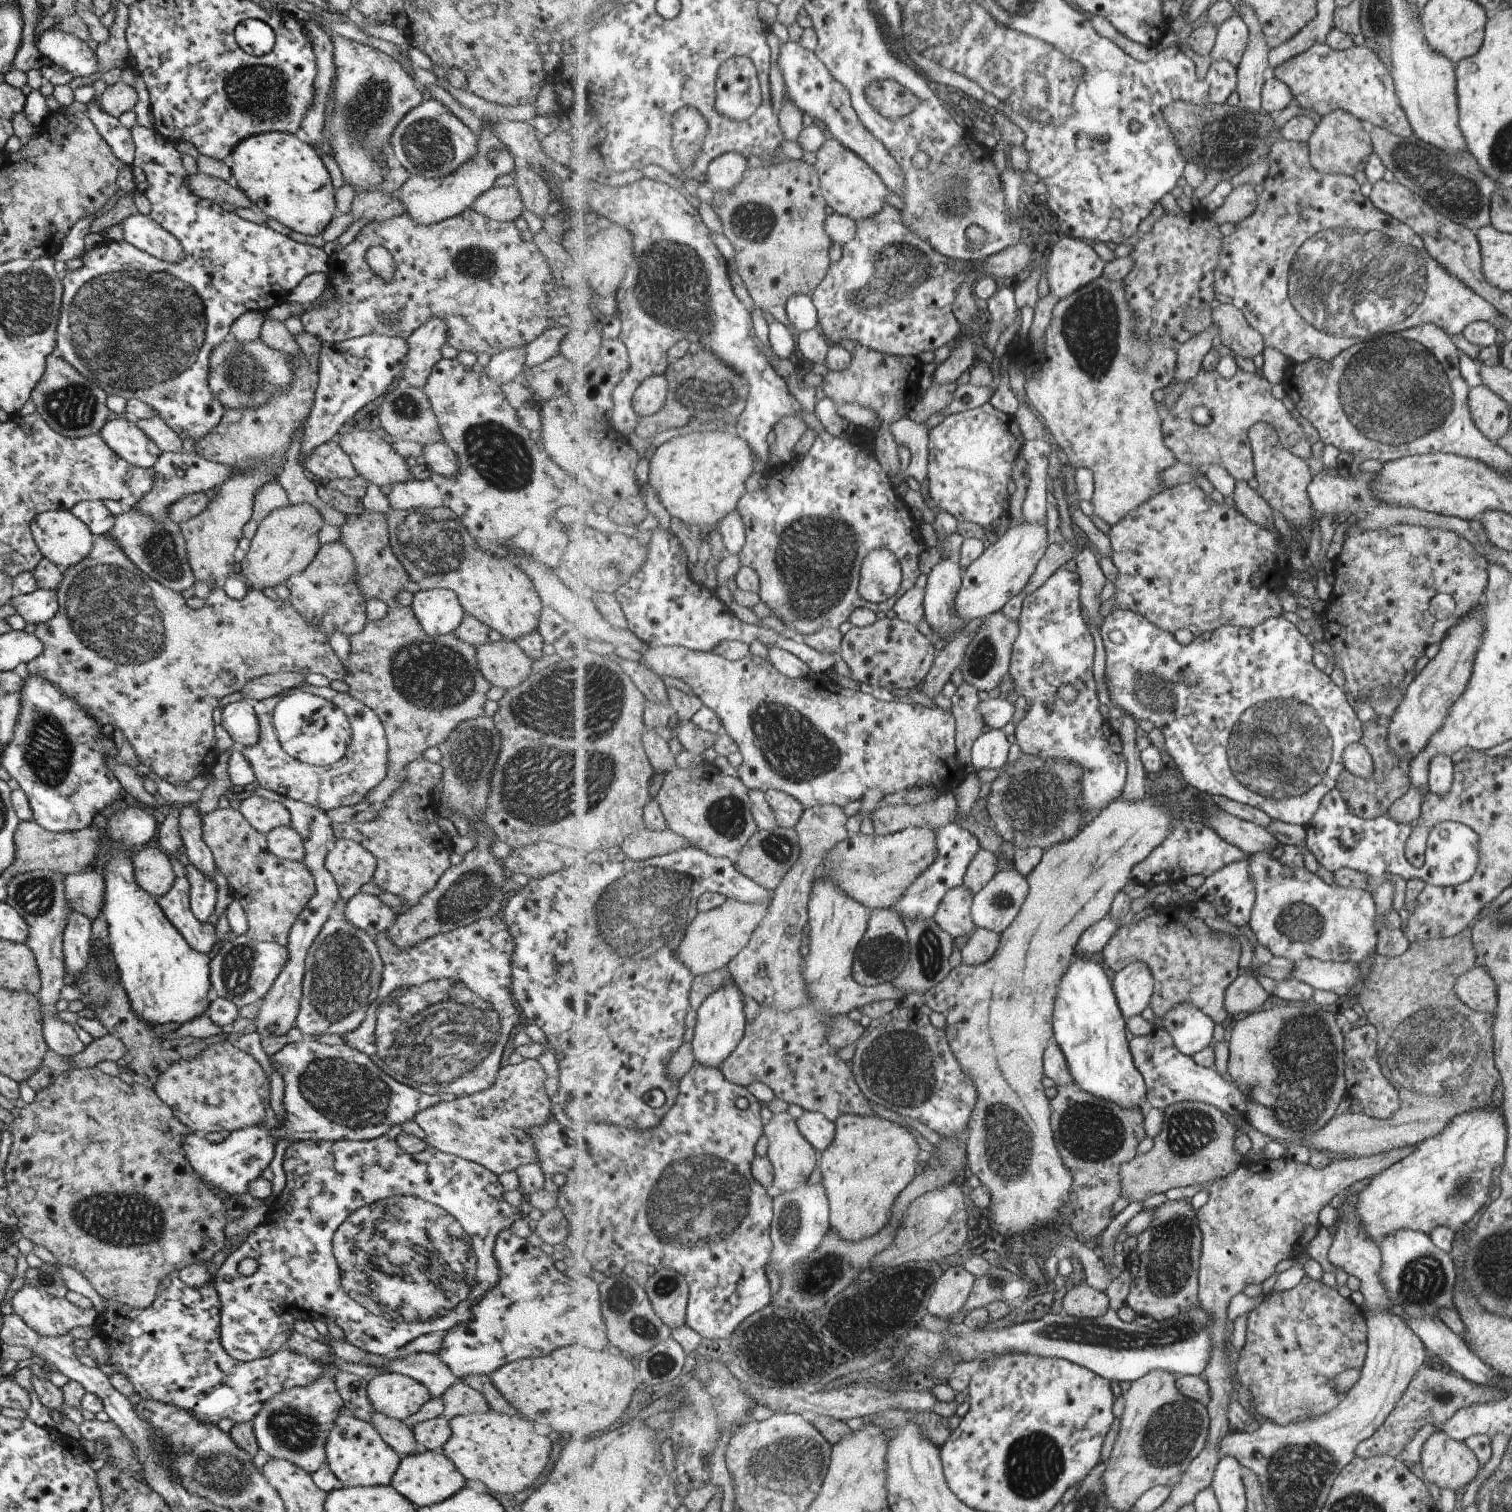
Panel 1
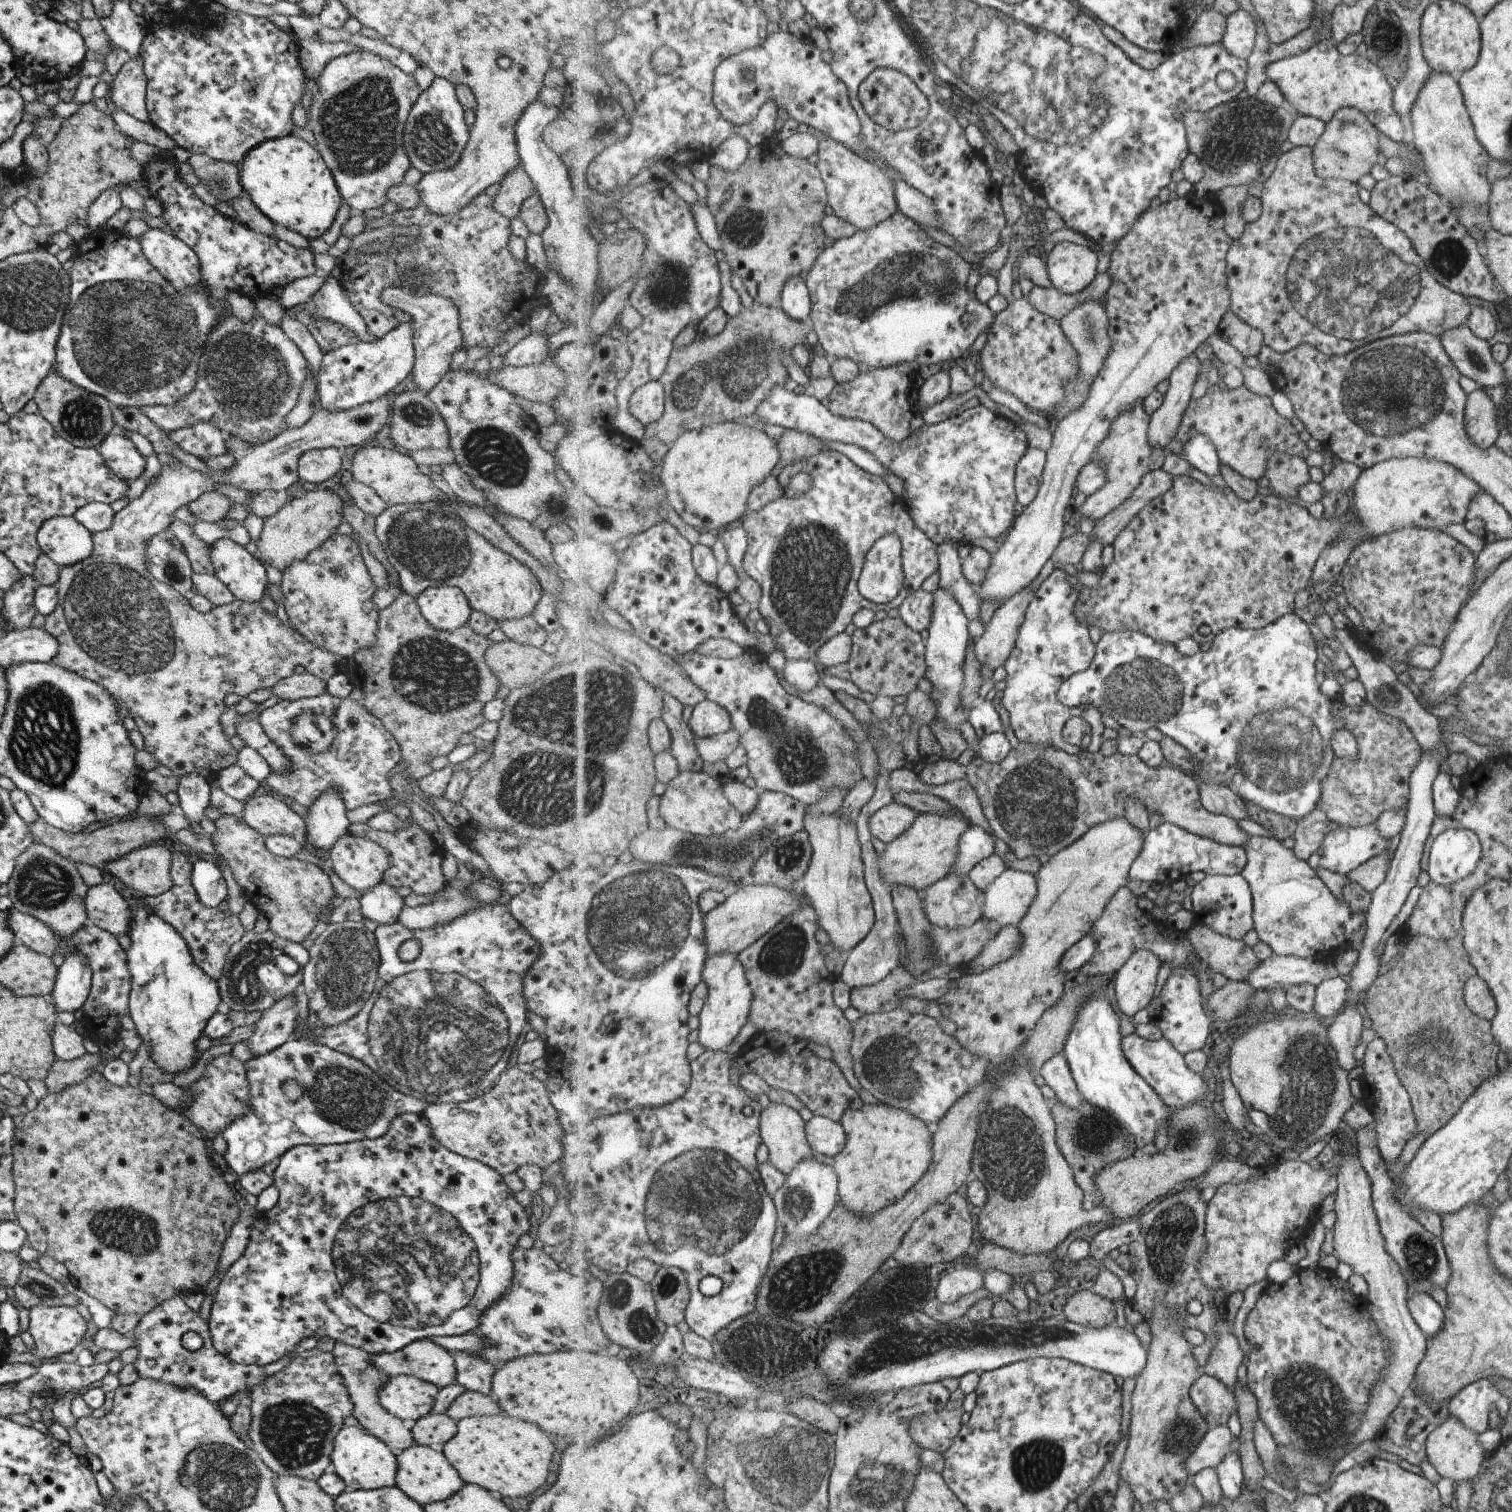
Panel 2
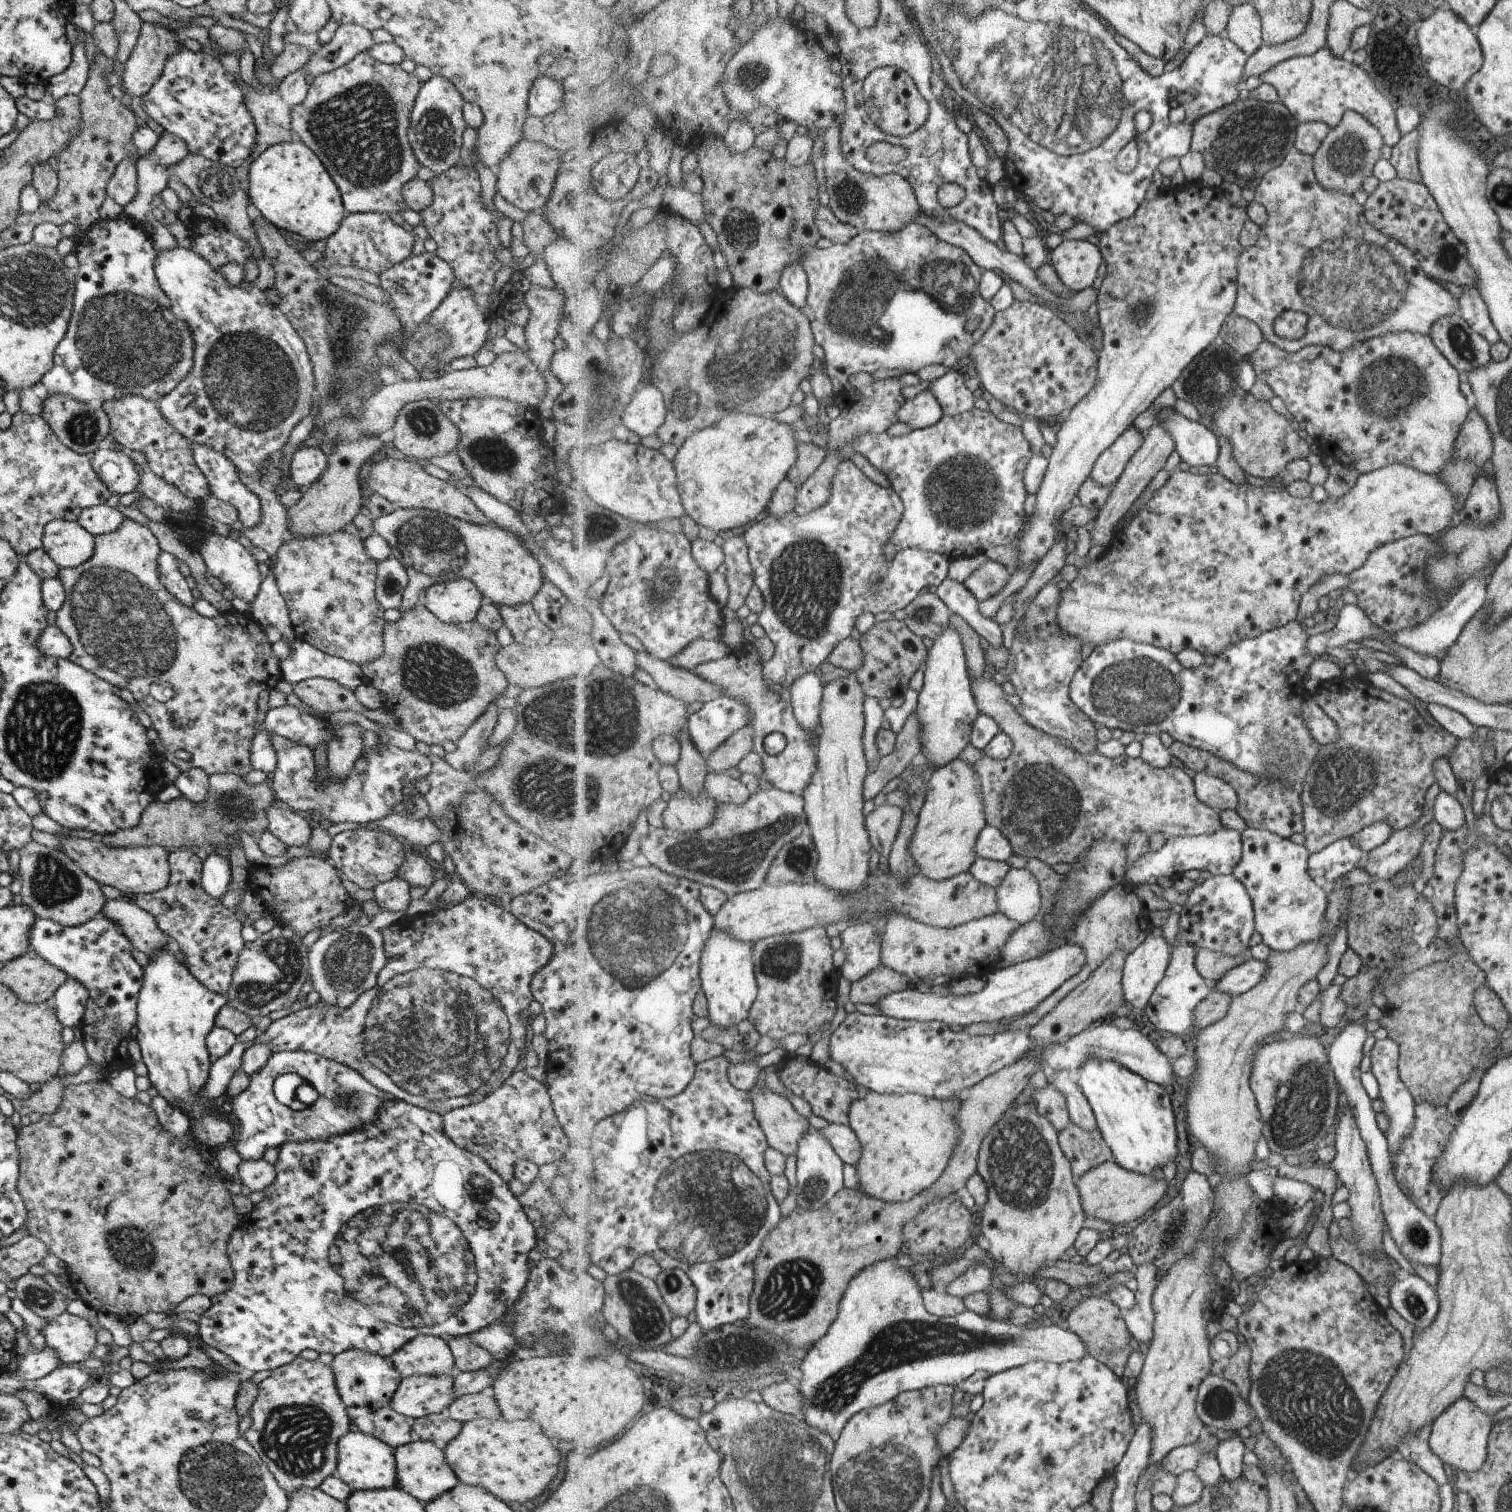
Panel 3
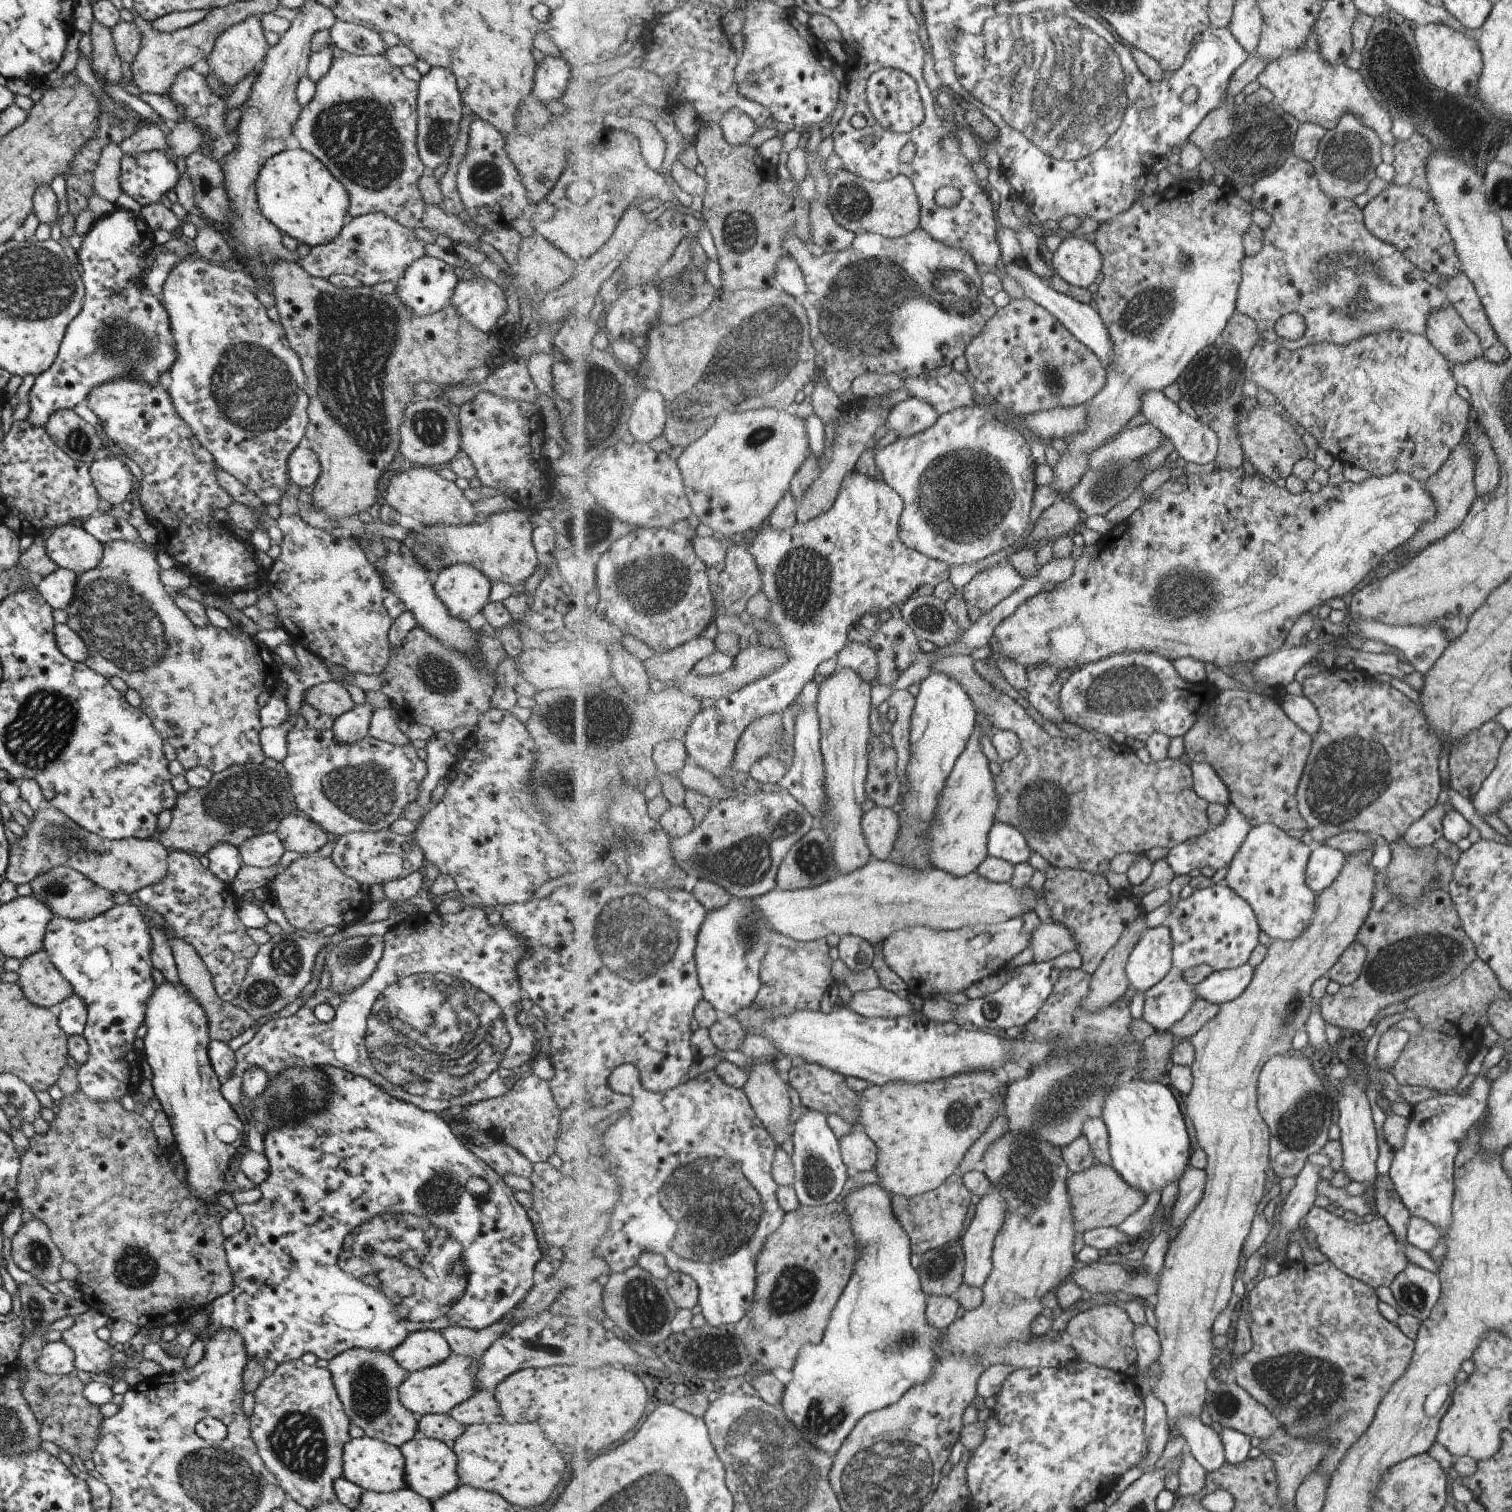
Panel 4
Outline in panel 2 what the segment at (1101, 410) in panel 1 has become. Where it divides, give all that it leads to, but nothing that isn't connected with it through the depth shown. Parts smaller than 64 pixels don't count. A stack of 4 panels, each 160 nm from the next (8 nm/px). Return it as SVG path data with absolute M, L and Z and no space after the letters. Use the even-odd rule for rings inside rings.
M1104 300L1087 301L1086 303L1080 304L1077 308L1074 308L1069 312L1067 316L1062 318L1061 324L1064 333L1067 335L1067 338L1070 338L1074 347L1078 350L1082 374L1077 381L1069 384L1066 389L1068 392L1066 400L1053 411L1052 415L1048 416L1052 423L1060 421L1071 411L1079 408L1083 404L1083 401L1088 397L1091 385L1102 371L1103 365L1107 360L1107 357L1110 356L1112 349L1112 338L1110 336L1111 326L1109 320L1110 318ZM1140 401L1129 412L1122 413L1111 425L1110 436L1099 445L1093 460L1106 466L1108 481L1095 494L1072 513L1077 517L1088 518L1095 523L1105 518L1110 512L1118 509L1138 488L1144 476L1151 471L1161 469L1168 452L1161 447L1154 447L1149 442L1151 415L1143 410Z

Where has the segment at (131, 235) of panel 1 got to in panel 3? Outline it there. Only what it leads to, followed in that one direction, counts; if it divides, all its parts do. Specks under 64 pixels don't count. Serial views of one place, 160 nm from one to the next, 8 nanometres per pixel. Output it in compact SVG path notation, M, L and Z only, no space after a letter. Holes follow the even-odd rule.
M175 247L171 250L156 252L152 261L153 272L157 279L159 288L170 302L170 313L184 322L189 329L192 338L192 365L188 373L170 390L164 394L158 403L160 413L179 431L181 436L188 438L192 443L206 446L208 449L221 453L234 466L241 475L253 479L255 483L261 484L262 469L277 456L286 443L291 429L309 414L309 408L313 400L314 376L312 375L312 364L310 363L303 341L296 335L290 322L275 304L271 304L263 295L263 291L253 285L253 282L241 280L237 285L230 285L219 270L215 270L208 262L205 262L198 254L183 247Z

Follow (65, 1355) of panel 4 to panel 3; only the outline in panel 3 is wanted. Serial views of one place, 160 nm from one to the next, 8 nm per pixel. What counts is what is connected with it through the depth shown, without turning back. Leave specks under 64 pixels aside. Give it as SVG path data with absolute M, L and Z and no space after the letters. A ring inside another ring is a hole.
M44 1346L42 1350L26 1352L18 1362L15 1372L11 1375L17 1380L40 1380L61 1364L52 1348Z

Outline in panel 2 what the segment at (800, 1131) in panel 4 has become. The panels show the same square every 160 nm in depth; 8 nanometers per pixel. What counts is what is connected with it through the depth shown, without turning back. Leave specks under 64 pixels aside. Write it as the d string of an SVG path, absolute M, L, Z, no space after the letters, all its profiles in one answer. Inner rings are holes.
M809 1155L804 1158L789 1174L787 1177L785 1186L777 1191L775 1197L775 1204L778 1208L778 1220L779 1224L783 1225L786 1236L793 1237L794 1239L800 1239L807 1235L816 1233L816 1230L829 1218L832 1214L832 1210L835 1208L839 1199L840 1178L838 1172L834 1166L821 1162L817 1156Z

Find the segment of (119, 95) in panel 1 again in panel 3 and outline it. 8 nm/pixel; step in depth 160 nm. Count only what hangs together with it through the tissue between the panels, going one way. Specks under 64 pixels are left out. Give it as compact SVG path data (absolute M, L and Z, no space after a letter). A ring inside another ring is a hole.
M142 22L129 58L123 63L123 73L119 78L120 87L131 96L143 96L160 77L164 62L183 46L176 36L165 27L155 23Z

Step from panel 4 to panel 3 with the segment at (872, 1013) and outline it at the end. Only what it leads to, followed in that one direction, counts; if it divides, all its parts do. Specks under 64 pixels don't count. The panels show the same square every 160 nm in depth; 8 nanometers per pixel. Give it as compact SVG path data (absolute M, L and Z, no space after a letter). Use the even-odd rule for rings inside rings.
M1061 944L1038 959L1020 962L997 970L988 985L980 992L970 995L938 996L935 993L923 993L914 987L884 996L875 1005L883 1015L907 1019L908 1021L939 1021L951 1026L967 1026L981 1022L999 1022L1009 1018L1019 1018L1038 1008L1046 998L1059 990L1065 982L1079 974L1086 963L1084 948Z

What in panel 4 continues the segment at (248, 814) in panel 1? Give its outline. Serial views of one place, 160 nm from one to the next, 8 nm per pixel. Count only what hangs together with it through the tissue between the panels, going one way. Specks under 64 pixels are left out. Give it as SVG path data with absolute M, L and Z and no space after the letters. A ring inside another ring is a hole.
M293 812L282 818L274 830L284 850L293 850L295 854L315 853L327 841L325 832L303 814Z

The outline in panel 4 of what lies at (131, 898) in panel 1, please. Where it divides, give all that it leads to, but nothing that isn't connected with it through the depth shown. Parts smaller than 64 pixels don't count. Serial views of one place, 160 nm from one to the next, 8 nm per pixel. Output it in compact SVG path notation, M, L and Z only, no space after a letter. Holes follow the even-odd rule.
M163 983L154 988L152 995L146 1002L143 1025L147 1027L144 1035L142 1058L145 1058L152 1072L151 1086L154 1096L161 1105L161 1111L166 1116L170 1126L177 1152L185 1168L184 1181L193 1197L203 1201L206 1205L218 1207L217 1194L219 1192L230 1193L231 1188L225 1183L224 1174L232 1169L236 1158L242 1151L243 1124L235 1115L231 1105L223 1099L219 1093L220 1082L211 1068L207 1056L208 1030L204 1010L190 997L183 985L173 986ZM217 1126L233 1126L237 1131L237 1137L233 1142L226 1144L215 1136Z

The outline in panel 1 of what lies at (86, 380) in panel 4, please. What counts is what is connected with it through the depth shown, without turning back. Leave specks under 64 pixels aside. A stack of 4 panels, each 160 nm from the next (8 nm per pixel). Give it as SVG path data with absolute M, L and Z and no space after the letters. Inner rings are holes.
M135 125L130 130L134 142L134 159L130 164L134 185L137 193L143 194L149 201L150 211L148 216L158 225L161 225L168 233L171 233L181 243L184 257L173 265L164 263L153 258L150 254L136 248L123 248L123 240L102 240L93 248L85 251L81 257L81 267L75 270L65 269L62 274L62 295L58 321L56 322L55 344L56 353L69 366L72 366L83 378L96 384L105 391L106 396L121 396L125 400L137 399L148 404L160 416L161 420L177 434L183 442L190 439L192 444L207 435L210 430L220 421L224 408L219 401L207 390L207 361L211 349L223 342L225 336L230 332L231 323L247 311L268 311L272 306L287 302L287 293L299 284L299 281L308 274L325 274L328 269L328 256L322 249L308 244L298 243L289 239L286 235L277 233L265 224L256 224L237 217L234 213L222 210L217 203L207 199L200 199L193 194L186 183L186 172L181 165L180 153L173 147L173 142L156 133L152 127Z

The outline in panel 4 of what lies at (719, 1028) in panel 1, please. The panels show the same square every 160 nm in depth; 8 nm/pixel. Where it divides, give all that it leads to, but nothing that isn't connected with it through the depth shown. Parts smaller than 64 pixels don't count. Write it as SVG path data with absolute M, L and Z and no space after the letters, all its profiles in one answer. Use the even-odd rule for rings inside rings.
M733 897L727 906L708 911L709 916L696 938L694 953L704 998L714 1004L720 1015L733 1016L755 1004L762 989L762 960L774 933L754 900Z

